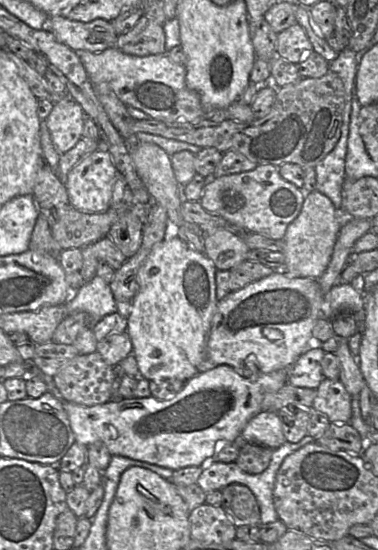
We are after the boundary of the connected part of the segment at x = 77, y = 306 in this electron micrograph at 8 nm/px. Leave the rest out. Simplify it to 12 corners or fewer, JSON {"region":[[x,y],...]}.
{"region":[[95,275],[65,303],[84,312],[89,326],[117,311],[109,284]]}

